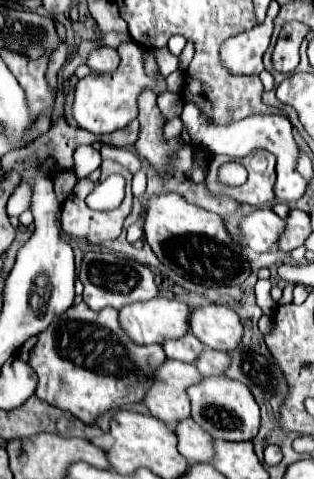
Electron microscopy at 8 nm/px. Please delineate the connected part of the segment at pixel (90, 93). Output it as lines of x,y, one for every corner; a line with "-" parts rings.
127,41
127,43
121,43
117,47
117,53
121,57
117,71
107,73
107,75
91,73
91,75
79,79
77,87
75,87
75,99
71,105
73,117
81,129
87,129
95,135
113,133
117,129
127,127
137,117
137,99
139,99
141,91
153,89
157,95
167,91
167,81
161,73
157,73
155,77
145,73
145,61
143,61
143,47
141,45

